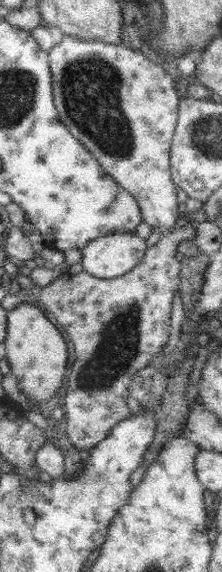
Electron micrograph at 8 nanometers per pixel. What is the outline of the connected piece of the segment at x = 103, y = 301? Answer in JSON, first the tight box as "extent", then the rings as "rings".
{"extent":[40,222,197,452],"rings":[[[188,222],[185,226],[180,226],[175,229],[175,233],[170,236],[162,236],[161,240],[153,247],[149,248],[146,258],[142,263],[140,263],[133,271],[130,271],[130,274],[124,275],[120,278],[114,279],[102,279],[100,277],[95,277],[92,273],[88,273],[85,270],[81,273],[69,273],[66,272],[64,275],[61,275],[60,278],[56,278],[53,283],[45,287],[40,292],[41,301],[45,304],[46,309],[54,315],[54,317],[59,321],[63,327],[67,330],[67,333],[70,335],[73,343],[75,344],[75,349],[78,351],[78,357],[76,357],[76,363],[74,363],[74,371],[69,378],[69,385],[67,388],[67,394],[65,397],[65,403],[67,406],[67,415],[69,419],[67,420],[68,427],[67,433],[69,439],[78,449],[88,449],[91,452],[94,451],[94,448],[103,442],[105,439],[110,437],[110,433],[113,431],[114,427],[118,425],[124,419],[134,417],[134,411],[132,407],[128,405],[128,397],[132,397],[132,383],[134,383],[134,375],[137,372],[146,369],[147,367],[152,367],[154,361],[158,359],[158,355],[166,349],[166,345],[170,343],[172,339],[172,313],[174,313],[174,301],[178,297],[178,291],[182,289],[182,269],[183,263],[177,259],[179,255],[178,246],[182,241],[194,241],[194,238],[197,236],[197,224],[193,222]]]}

